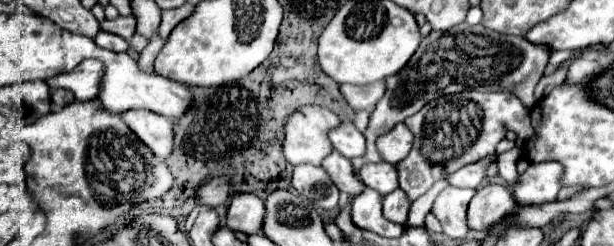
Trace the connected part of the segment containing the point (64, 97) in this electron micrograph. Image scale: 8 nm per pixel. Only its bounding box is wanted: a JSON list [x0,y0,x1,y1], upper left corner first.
[51,89,75,111]

